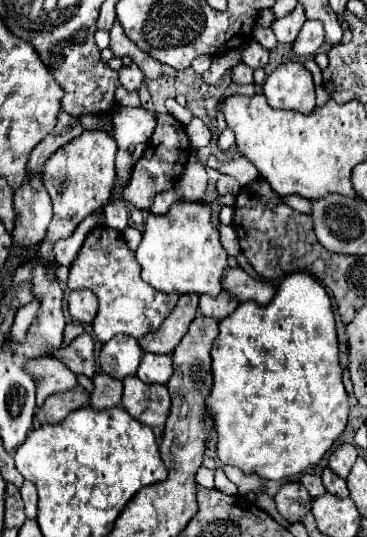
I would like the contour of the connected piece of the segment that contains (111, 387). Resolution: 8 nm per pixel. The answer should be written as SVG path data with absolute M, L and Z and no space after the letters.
M97 373L95 379L95 393L91 395L91 407L95 409L107 409L121 405L121 381L115 377L109 377L105 373Z

